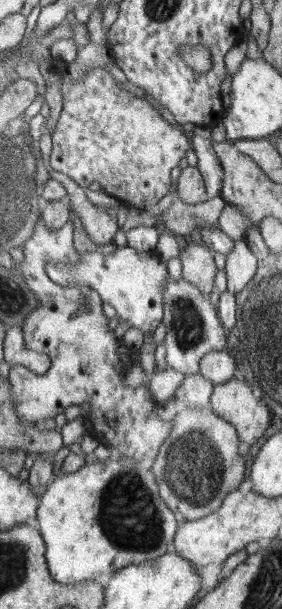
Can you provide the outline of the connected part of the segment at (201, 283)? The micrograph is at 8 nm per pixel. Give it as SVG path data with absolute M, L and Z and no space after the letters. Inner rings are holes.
M189 241L187 247L180 252L180 258L182 277L209 297L214 287L215 274L218 271L213 260L213 251L207 246Z

